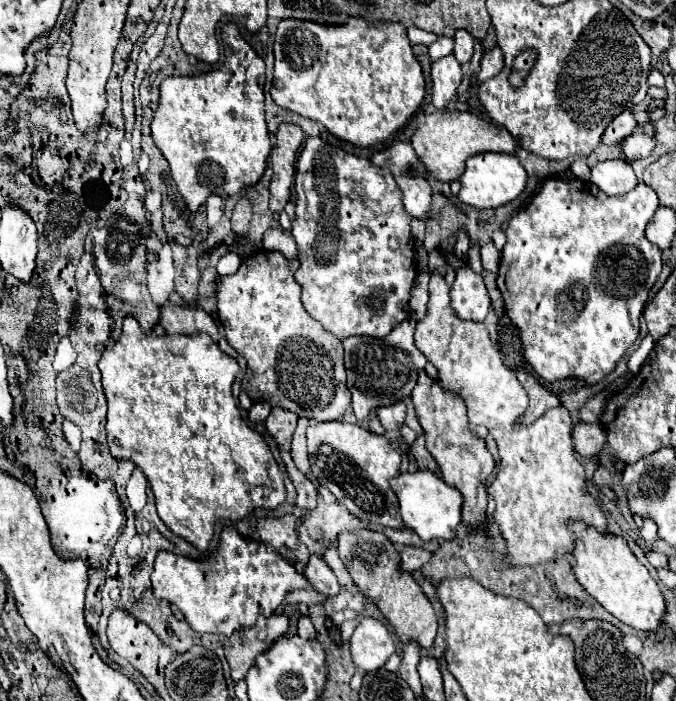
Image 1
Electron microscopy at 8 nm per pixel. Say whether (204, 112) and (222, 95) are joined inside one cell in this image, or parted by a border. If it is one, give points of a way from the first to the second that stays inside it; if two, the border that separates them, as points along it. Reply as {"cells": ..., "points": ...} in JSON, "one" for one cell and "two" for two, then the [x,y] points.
{"cells":"one","points":[[217,106]]}

